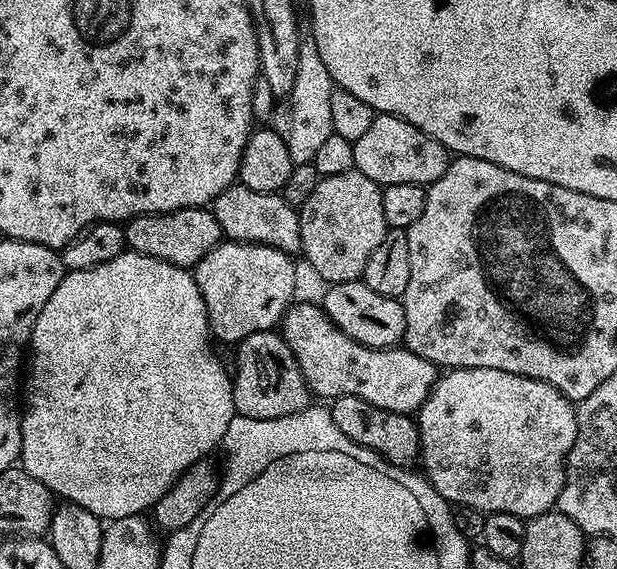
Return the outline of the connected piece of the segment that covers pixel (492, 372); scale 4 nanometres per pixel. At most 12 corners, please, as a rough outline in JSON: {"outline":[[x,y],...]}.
{"outline":[[500,369],[444,374],[417,411],[452,506],[552,512],[573,402]]}

